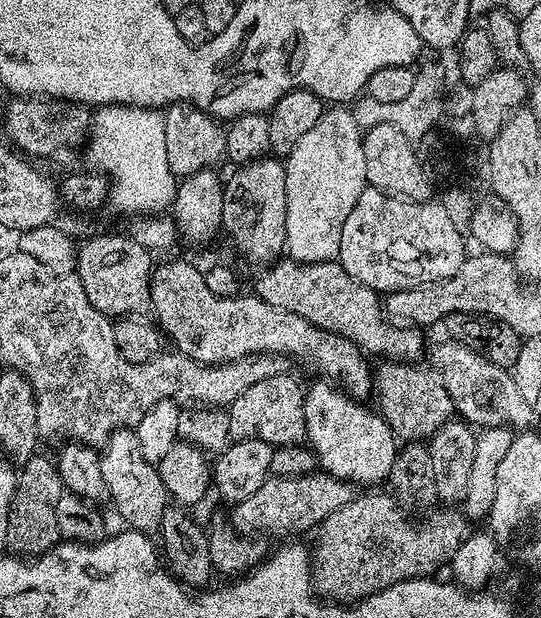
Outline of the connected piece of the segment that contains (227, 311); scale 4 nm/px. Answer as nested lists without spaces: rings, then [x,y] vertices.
[[[170,260],[151,271],[149,307],[154,308],[157,327],[174,339],[173,347],[201,364],[227,364],[261,352],[287,352],[303,356],[322,375],[319,377],[337,382],[353,400],[369,401],[375,391],[371,365],[366,365],[367,357],[353,342],[325,332],[300,314],[277,309],[255,294],[220,298],[208,290],[205,271],[186,260]]]

